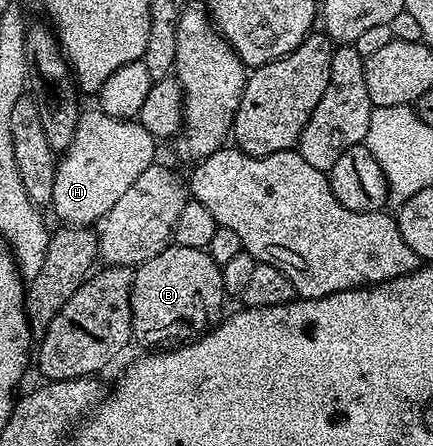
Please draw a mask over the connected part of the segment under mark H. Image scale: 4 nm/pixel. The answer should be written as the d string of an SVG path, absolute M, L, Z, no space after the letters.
M92 108L89 114L88 111L81 113L74 132L74 140L70 148L59 155L56 163L51 213L56 213L64 226L92 226L99 223L121 199L126 188L157 161L156 146L158 146L157 139L152 138L150 132L146 132L146 128L142 128L138 120L106 116L98 108Z

